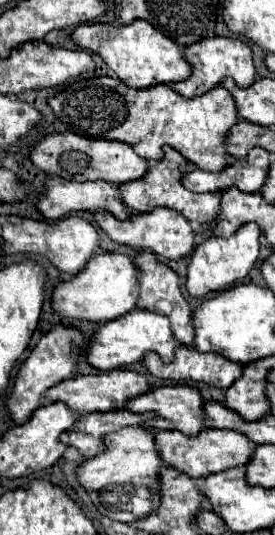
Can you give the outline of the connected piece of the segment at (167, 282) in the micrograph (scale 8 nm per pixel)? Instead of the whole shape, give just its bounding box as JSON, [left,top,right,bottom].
[135,252,195,346]

